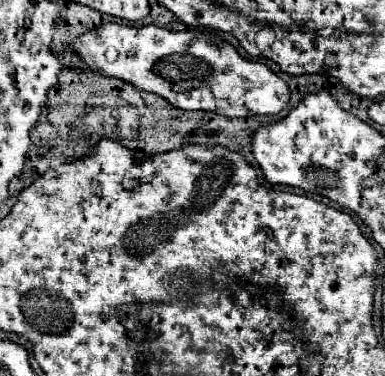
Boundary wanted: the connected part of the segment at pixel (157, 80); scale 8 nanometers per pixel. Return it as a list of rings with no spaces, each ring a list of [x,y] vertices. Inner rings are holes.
[[[109,22],[77,38],[75,52],[79,52],[91,70],[159,94],[183,110],[211,110],[229,118],[273,116],[291,98],[287,84],[275,72],[261,62],[245,60],[229,42],[221,42],[211,32],[171,32],[159,26],[135,28]]]

